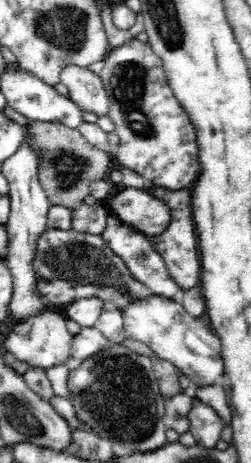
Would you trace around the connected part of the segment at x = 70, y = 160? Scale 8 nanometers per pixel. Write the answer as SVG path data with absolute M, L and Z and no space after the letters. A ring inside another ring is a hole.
M32 121L26 127L26 144L32 147L32 151L39 159L39 183L52 206L62 206L70 209L79 207L83 198L90 194L90 186L96 181L107 180L107 175L111 172L111 157L108 154L93 146L79 132L79 129L73 130L61 123Z

